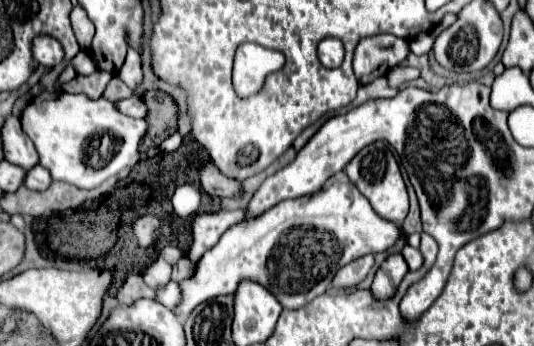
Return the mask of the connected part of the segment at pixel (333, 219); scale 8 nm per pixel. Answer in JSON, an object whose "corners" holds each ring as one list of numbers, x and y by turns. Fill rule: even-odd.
{"corners":[[336,172,324,184,324,190,284,200,264,216,228,228,198,260,194,274,178,282,182,300,172,312,184,318,198,304,236,292,240,280,260,280,284,308,300,308,328,290,336,270,364,254,384,252,396,240,398,226,384,222,348,176]]}

